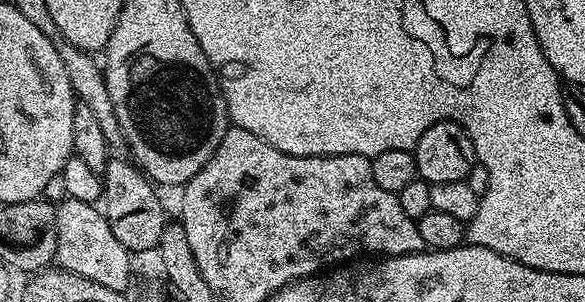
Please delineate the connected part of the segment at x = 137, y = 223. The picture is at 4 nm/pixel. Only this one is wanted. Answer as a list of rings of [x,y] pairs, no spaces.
[[[109,160],[102,174],[102,212],[114,231],[114,239],[122,243],[133,255],[155,250],[162,239],[166,224],[164,205],[155,193],[153,182],[149,180],[139,165],[128,161]]]

